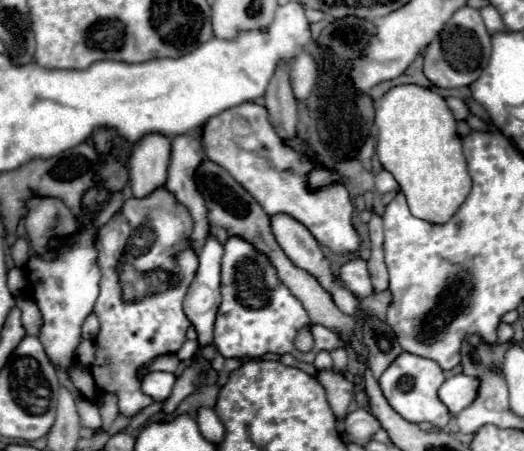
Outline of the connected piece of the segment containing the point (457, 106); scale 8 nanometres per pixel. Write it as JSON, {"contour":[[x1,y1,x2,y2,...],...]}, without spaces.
{"contour":[[446,98,446,102,448,102,448,108,452,110,456,120,466,120,470,116,468,106,464,104,464,100,460,100,460,98]]}

